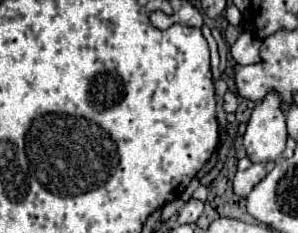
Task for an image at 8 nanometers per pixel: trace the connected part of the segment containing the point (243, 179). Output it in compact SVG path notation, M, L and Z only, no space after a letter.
M275 162L251 164L251 168L247 168L247 170L243 170L243 172L237 172L237 174L235 174L235 180L233 180L233 190L235 190L235 194L241 196L241 198L245 198L245 196L253 190L253 186L255 186L259 180L263 180L263 178L273 170L273 166L275 166Z

